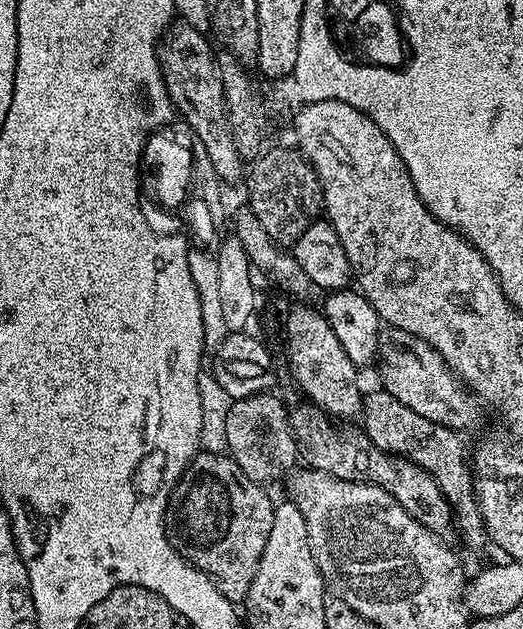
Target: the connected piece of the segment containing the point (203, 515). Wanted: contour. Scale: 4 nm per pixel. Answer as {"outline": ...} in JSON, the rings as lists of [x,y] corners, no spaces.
{"outline":[[[204,449],[191,459],[188,468],[180,475],[176,488],[172,490],[168,512],[164,514],[164,530],[181,559],[216,580],[216,588],[233,605],[243,604],[248,598],[262,549],[266,549],[266,537],[270,537],[270,525],[274,525],[274,502],[264,491],[267,490],[250,481],[250,477],[246,477],[227,454],[215,455]]]}

